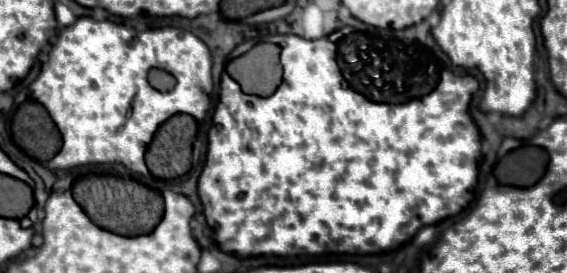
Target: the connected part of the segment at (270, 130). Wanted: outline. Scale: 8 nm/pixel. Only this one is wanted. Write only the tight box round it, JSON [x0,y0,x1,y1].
[197,35,481,257]

